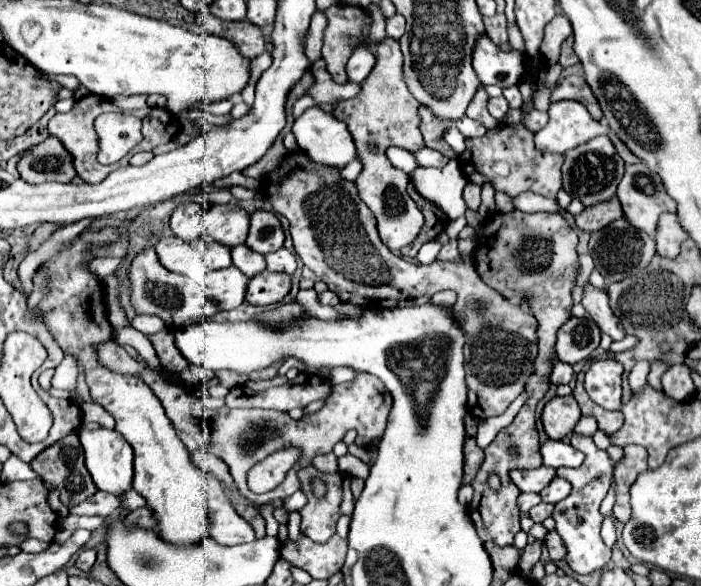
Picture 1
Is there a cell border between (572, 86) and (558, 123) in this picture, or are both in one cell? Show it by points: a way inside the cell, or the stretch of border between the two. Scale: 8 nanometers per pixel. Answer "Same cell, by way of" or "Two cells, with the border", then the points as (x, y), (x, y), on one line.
Two cells, with the border (552, 102), (564, 100), (579, 101), (579, 103), (582, 103), (587, 108), (587, 111), (591, 114), (591, 117), (593, 117), (593, 119), (603, 121)

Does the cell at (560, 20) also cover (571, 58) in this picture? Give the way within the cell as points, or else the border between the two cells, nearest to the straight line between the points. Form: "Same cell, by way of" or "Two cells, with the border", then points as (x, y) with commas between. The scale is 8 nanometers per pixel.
Two cells, with the border (559, 62), (561, 45), (563, 45), (563, 41), (566, 41), (570, 36), (572, 36)

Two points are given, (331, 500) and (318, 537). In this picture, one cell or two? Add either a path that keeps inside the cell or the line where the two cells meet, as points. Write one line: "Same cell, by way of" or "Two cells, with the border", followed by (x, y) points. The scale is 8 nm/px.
Same cell, by way of (333, 506)

